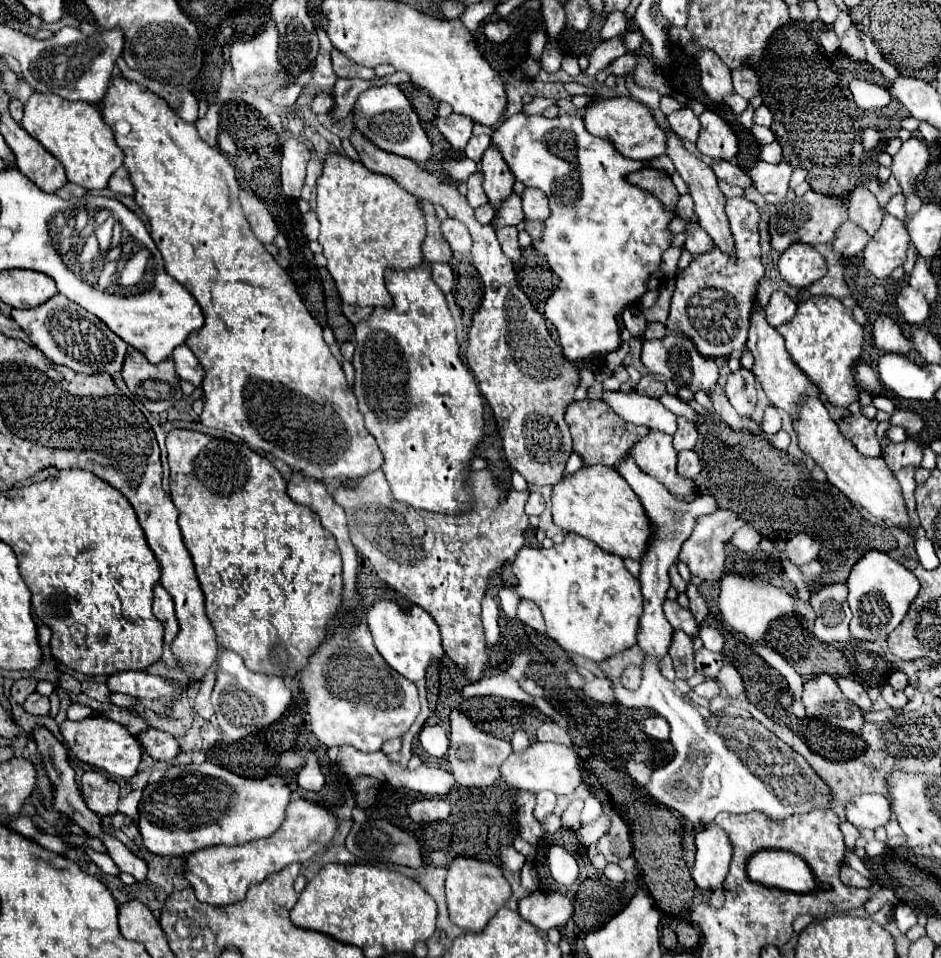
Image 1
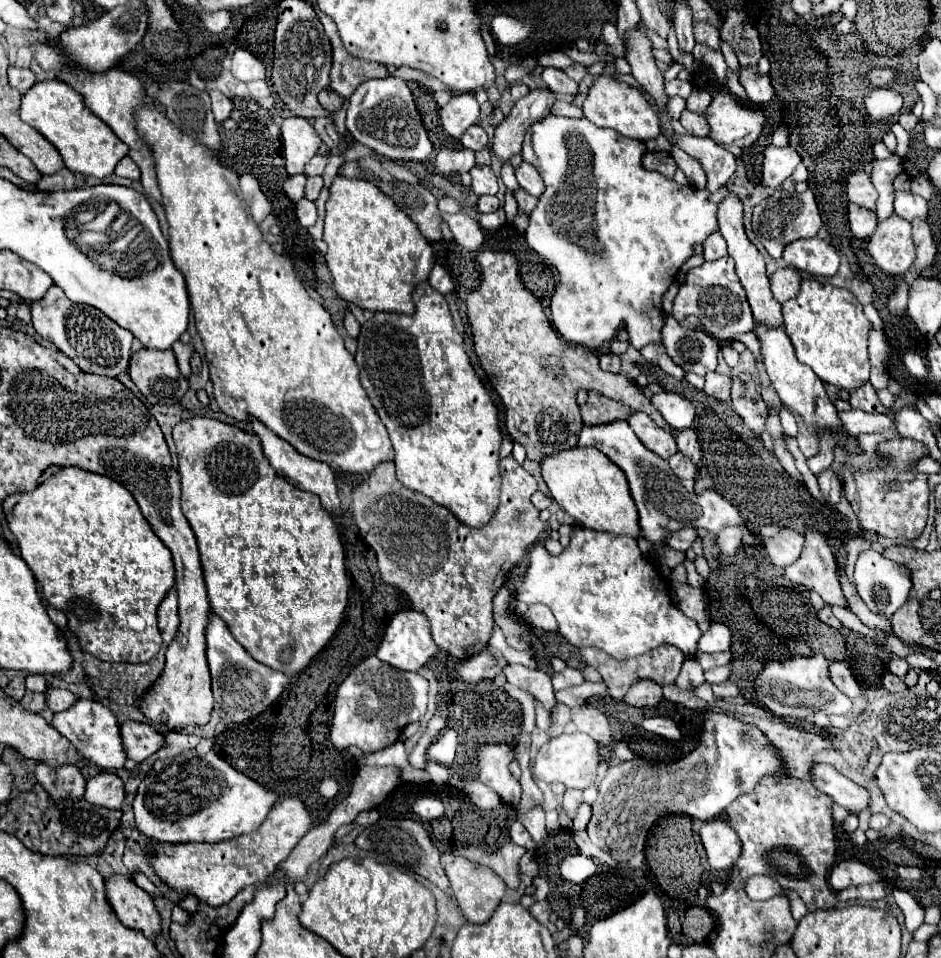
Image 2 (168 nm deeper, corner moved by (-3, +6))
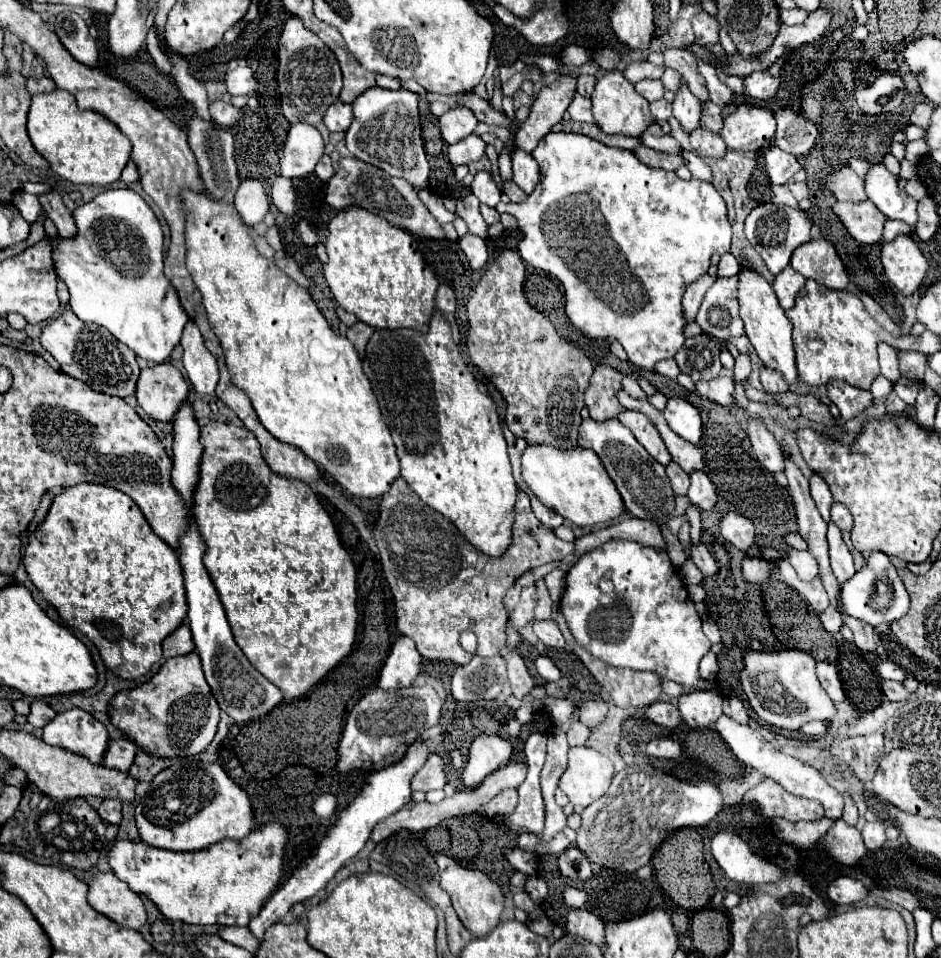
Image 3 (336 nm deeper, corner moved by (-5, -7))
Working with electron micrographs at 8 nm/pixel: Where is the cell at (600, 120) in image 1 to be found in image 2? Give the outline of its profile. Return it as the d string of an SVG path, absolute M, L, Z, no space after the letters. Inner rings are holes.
M612 74L596 76L596 80L592 82L592 86L588 90L588 98L582 104L582 110L584 110L584 116L592 124L602 126L602 128L612 128L612 130L620 132L622 136L628 136L628 138L634 138L640 142L646 142L660 134L658 114L648 104L644 94L638 88L632 88L632 86L616 80Z

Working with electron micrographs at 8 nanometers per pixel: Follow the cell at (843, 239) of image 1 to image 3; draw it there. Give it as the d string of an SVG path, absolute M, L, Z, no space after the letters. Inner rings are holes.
M872 201L836 203L834 213L838 213L844 227L860 245L872 245L882 239L882 227L886 223L886 217L876 209Z

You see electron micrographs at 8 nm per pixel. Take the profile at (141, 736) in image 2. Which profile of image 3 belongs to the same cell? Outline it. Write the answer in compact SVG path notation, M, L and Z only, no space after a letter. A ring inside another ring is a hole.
M128 737L110 741L102 765L110 767L110 769L118 769L118 771L122 771L122 773L128 773L130 767L134 765L136 751L138 751L138 747L136 747L134 741L130 741Z

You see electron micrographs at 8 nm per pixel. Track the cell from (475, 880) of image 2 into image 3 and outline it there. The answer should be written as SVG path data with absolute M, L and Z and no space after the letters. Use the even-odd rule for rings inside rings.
M448 867L446 871L440 873L440 885L450 895L460 921L474 937L484 937L498 925L500 913L504 909L504 895L502 895L502 889L496 883L492 883L482 871Z

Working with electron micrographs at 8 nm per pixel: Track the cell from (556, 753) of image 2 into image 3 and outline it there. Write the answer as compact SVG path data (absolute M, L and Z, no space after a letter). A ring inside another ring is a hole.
M572 747L568 751L568 767L558 787L568 795L572 805L588 807L600 799L612 781L612 761L592 747Z

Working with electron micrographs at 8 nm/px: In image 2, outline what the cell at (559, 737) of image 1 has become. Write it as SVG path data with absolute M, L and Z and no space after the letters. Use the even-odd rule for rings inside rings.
M556 704L556 708L552 710L552 728L550 728L550 736L562 734L564 732L564 724L570 720L570 710L562 704Z

